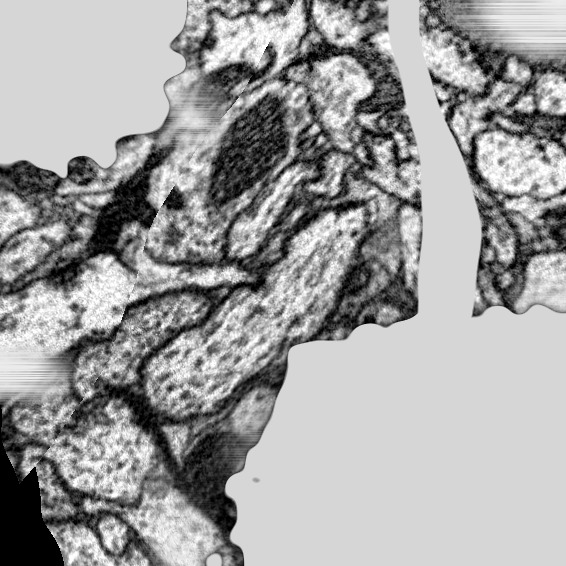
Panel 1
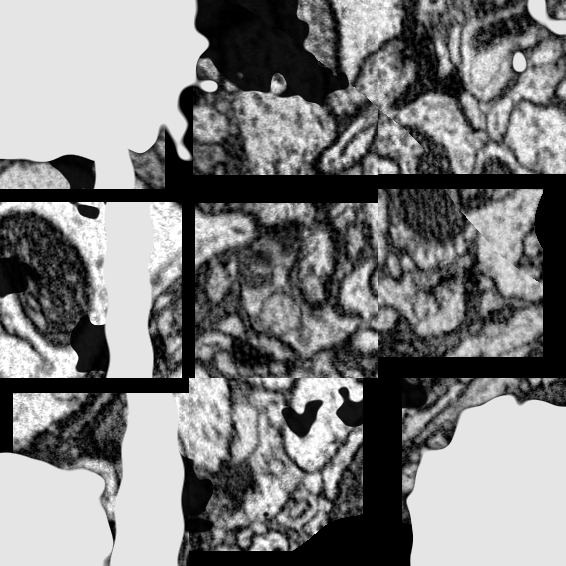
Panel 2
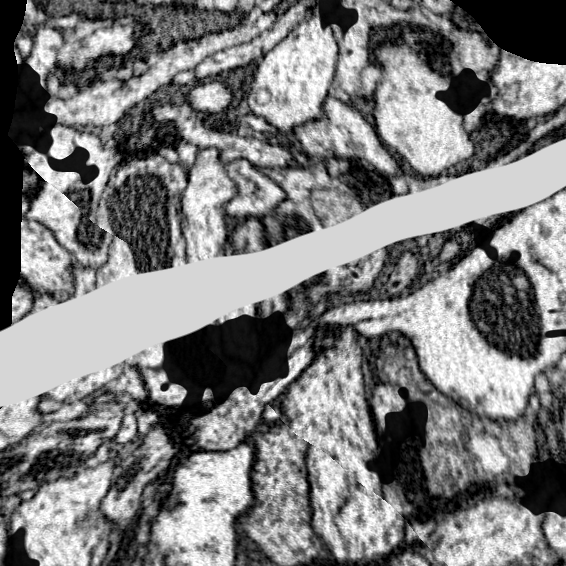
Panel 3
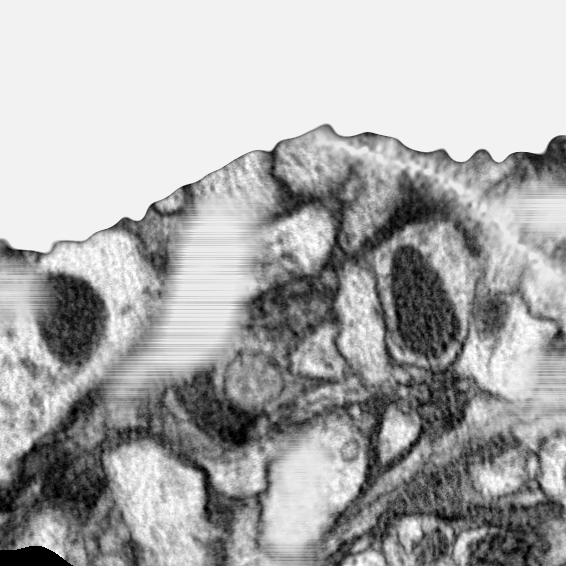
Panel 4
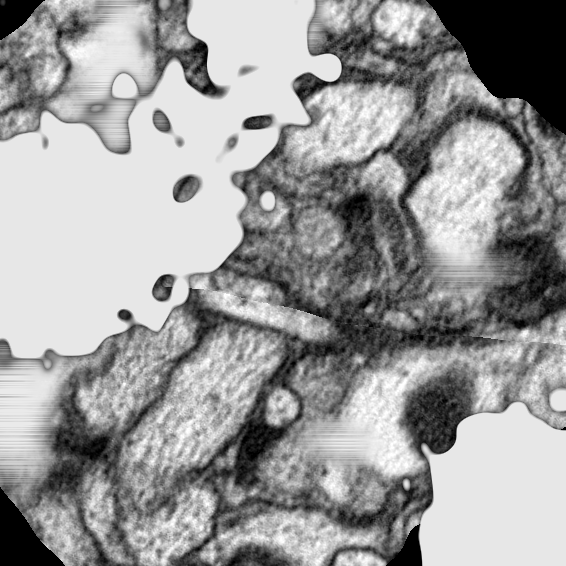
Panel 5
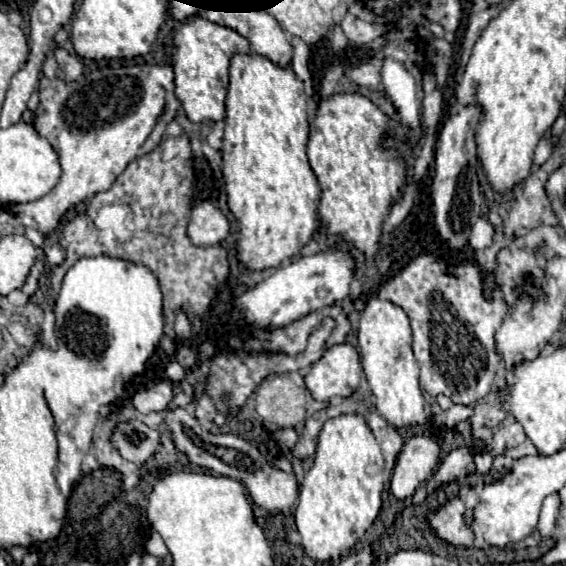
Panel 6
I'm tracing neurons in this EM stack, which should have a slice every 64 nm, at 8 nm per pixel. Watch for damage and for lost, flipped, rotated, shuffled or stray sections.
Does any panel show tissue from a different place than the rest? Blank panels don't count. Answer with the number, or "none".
none

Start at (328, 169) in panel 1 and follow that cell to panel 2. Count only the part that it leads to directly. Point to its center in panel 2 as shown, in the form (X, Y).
(355, 295)

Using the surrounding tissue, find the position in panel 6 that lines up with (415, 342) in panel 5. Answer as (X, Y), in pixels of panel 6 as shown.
(155, 376)

